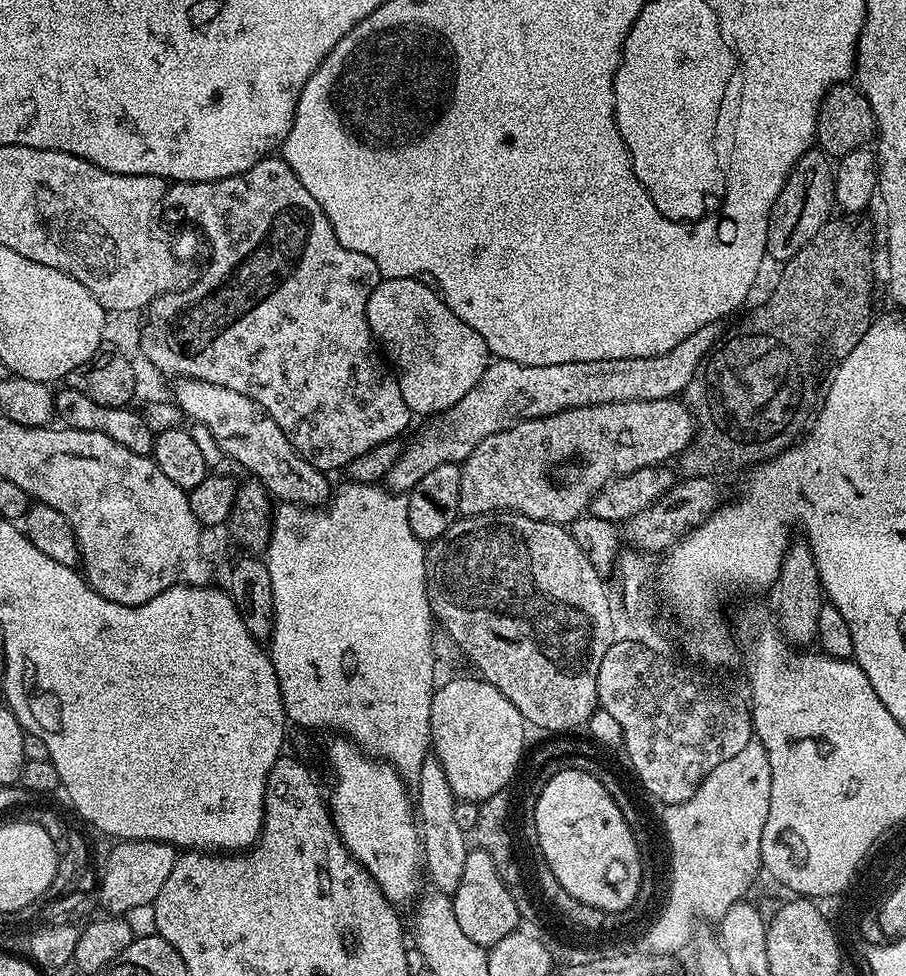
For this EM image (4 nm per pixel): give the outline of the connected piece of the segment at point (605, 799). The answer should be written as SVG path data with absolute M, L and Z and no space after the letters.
M562 769L560 773L554 774L537 795L534 822L537 824L541 853L566 894L572 894L581 902L596 904L604 910L614 910L628 903L632 893L632 876L637 873L635 855L638 850L630 846L626 831L628 824L622 816L622 809L615 805L606 786L598 782L597 778L580 776L577 769Z

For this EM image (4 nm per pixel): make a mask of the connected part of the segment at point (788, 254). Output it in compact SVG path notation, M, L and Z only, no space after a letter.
M811 148L792 168L767 219L765 255L771 261L773 259L777 264L785 264L792 260L794 254L806 246L825 222L831 219L835 205L835 177L831 163L828 163L830 160L825 153Z

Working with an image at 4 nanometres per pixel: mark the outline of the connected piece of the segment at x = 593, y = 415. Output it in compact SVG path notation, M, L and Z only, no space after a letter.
M676 398L651 400L650 402L606 402L598 406L578 406L577 408L567 408L558 414L550 414L533 420L523 420L514 426L504 428L498 434L490 434L490 438L482 438L482 442L478 442L478 446L474 446L474 450L464 459L464 463L460 465L460 473L462 474L460 511L468 518L484 516L487 512L517 512L519 516L529 516L535 520L545 520L551 524L571 525L573 520L580 519L589 511L592 499L599 495L608 484L618 480L620 476L632 475L636 470L642 470L643 467L667 465L669 462L675 461L680 453L692 445L697 427L696 420L692 417L692 412L687 404Z

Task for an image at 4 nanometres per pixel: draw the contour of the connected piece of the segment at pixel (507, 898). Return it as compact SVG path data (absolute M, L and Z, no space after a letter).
M476 846L469 851L466 866L462 869L462 882L458 882L458 890L451 893L451 898L458 927L479 948L488 950L521 927L522 915L518 906L514 904L510 890L499 877L494 858L482 847Z

